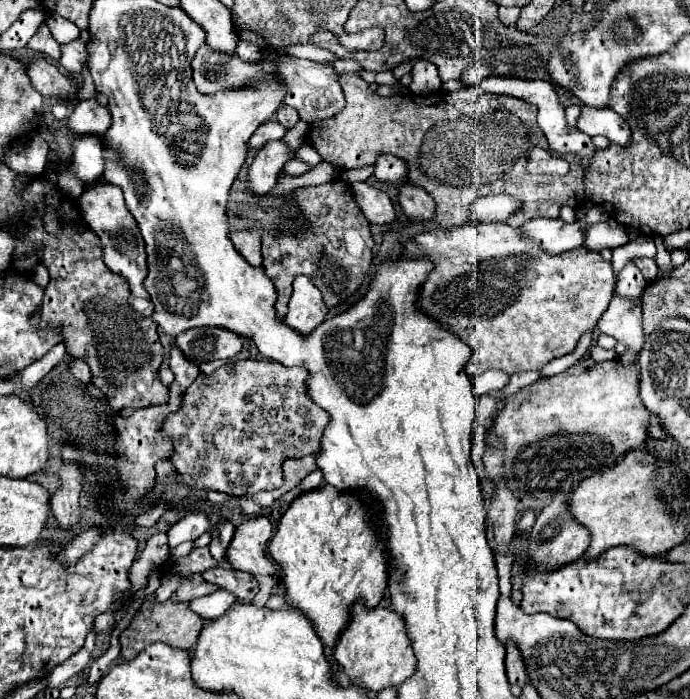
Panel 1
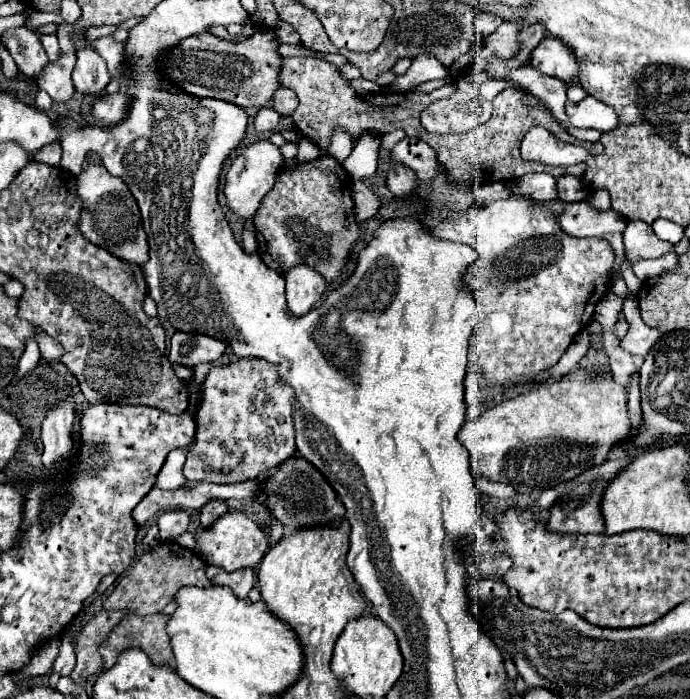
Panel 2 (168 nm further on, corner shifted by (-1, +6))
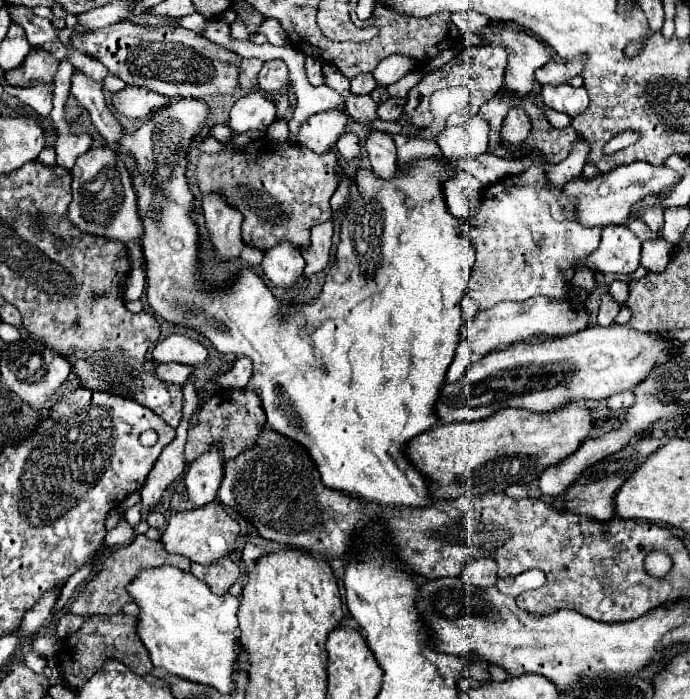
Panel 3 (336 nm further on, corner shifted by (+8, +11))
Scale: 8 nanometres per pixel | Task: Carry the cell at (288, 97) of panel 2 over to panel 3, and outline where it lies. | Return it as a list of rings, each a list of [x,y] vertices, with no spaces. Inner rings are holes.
[[[270,60],[258,74],[258,86],[262,92],[272,94],[288,84],[288,66],[284,60]]]

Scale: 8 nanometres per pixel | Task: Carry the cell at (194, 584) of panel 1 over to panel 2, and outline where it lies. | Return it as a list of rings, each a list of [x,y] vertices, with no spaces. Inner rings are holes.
[[[175,541],[159,543],[145,555],[141,555],[125,573],[123,577],[119,575],[113,593],[101,603],[105,611],[121,611],[127,609],[133,615],[151,615],[159,613],[171,599],[173,595],[185,587],[185,585],[195,585],[195,587],[209,587],[211,581],[205,577],[205,561],[195,553],[193,549],[181,547]]]

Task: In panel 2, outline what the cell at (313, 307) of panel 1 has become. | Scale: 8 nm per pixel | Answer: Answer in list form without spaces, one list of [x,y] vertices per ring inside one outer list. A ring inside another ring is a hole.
[[[301,263],[287,271],[287,305],[293,315],[305,315],[325,293],[325,279],[313,267]]]

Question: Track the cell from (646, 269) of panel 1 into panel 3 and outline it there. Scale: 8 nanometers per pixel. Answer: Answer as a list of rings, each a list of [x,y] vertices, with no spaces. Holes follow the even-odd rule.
[[[632,218],[632,220],[628,222],[628,230],[634,232],[642,242],[644,242],[644,240],[650,240],[650,238],[656,238],[656,234],[654,234],[640,218]]]

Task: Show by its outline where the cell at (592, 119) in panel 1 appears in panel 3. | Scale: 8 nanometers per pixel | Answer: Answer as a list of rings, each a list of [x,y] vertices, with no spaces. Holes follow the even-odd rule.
[[[570,84],[542,86],[544,104],[556,112],[564,112],[570,118],[582,114],[588,108],[586,88],[572,88]]]

